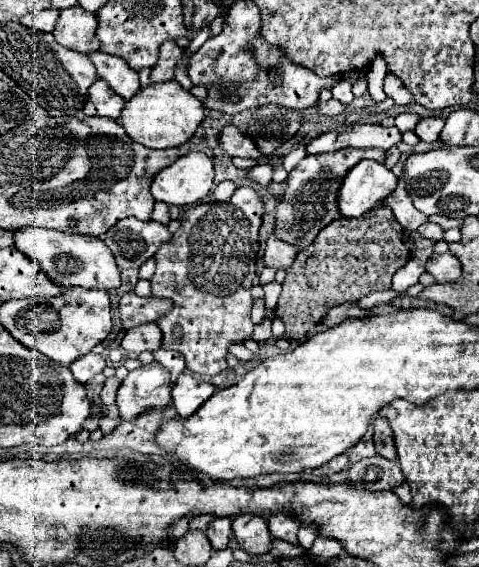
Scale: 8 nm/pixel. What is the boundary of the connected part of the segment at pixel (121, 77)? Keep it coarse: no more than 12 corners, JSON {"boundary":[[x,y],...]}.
{"boundary":[[91,53],[97,75],[129,101],[139,75],[121,57]]}

